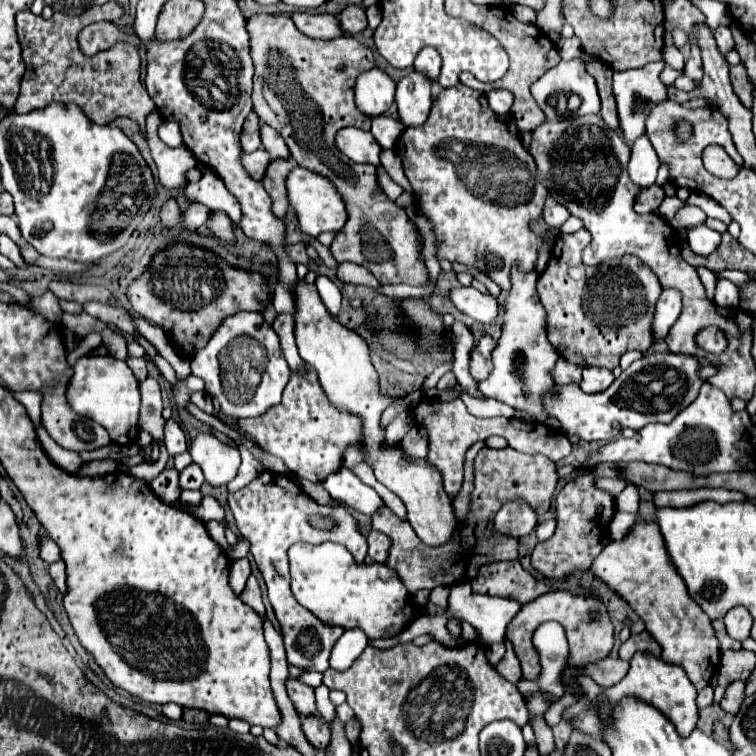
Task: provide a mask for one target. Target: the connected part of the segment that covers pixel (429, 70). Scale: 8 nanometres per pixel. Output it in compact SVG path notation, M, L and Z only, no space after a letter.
M425 46L425 50L421 50L415 58L415 70L421 74L427 74L431 80L437 80L439 70L441 70L441 56L437 54L437 50L433 50L431 46Z

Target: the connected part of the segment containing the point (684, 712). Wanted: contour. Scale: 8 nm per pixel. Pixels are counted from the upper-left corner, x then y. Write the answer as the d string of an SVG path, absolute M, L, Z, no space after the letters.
M637 652L631 660L631 668L629 668L627 676L619 684L605 690L605 696L609 700L621 700L627 694L633 694L633 696L649 702L657 710L661 710L675 724L675 728L681 736L689 736L697 724L697 704L695 704L697 690L693 688L685 670L677 664L663 662L661 658L653 656L651 652Z

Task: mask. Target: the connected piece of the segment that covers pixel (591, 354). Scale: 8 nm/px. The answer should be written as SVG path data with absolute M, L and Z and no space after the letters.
M585 228L573 234L561 234L551 250L549 266L537 280L537 296L547 312L547 338L555 350L571 364L577 366L601 366L613 370L619 366L619 358L627 350L647 352L653 346L653 310L661 294L659 278L639 258L621 256L609 258L601 266L585 266L581 252L589 242Z

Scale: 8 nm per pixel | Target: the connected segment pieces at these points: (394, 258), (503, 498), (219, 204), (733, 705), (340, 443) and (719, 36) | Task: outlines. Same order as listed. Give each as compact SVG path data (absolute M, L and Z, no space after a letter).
M255 14L247 20L247 30L251 36L251 58L255 62L255 78L253 78L253 110L261 118L263 124L275 128L285 144L289 146L291 156L295 162L307 170L313 170L325 178L329 178L339 194L345 200L349 220L345 228L339 232L339 236L331 244L333 258L341 262L355 262L359 266L365 266L373 272L373 276L381 284L397 284L405 282L411 286L425 286L431 282L431 276L425 268L425 262L419 252L419 234L415 224L409 220L403 208L399 208L395 202L391 202L383 190L377 184L377 168L369 164L355 164L345 154L341 154L335 146L335 134L341 128L347 126L371 126L371 118L361 114L353 100L353 86L355 78L371 70L375 66L373 52L357 42L353 36L341 36L335 40L313 40L305 34L301 34L291 16L287 14Z
M511 446L501 450L483 448L473 460L475 490L471 492L471 510L467 514L467 520L459 522L455 538L451 538L447 544L435 548L425 546L411 530L411 526L399 516L395 516L387 506L381 506L381 510L371 516L371 528L389 536L391 550L385 560L385 566L397 572L409 594L415 594L417 590L433 590L435 586L453 586L457 582L475 578L477 570L489 562L517 560L519 540L513 536L505 536L493 528L493 518L497 510L505 502L521 498L540 516L549 510L557 482L559 474L555 462L541 454L523 454L513 450Z
M214 173L203 174L199 182L187 184L185 196L189 202L199 202L211 211L227 212L229 218L233 220L233 224L239 224L241 220L242 213L237 198L231 192L227 192L223 181Z
M733 682L729 684L723 700L719 702L721 708L729 714L737 714L737 710L741 708L741 702L743 702L743 694L745 694L745 684L743 682Z
M311 368L291 374L283 390L283 402L271 406L261 416L239 420L239 424L259 442L263 450L285 460L291 472L309 482L323 482L333 470L337 470L343 464L343 454L349 444L361 446L359 418L351 418L329 404L317 382L317 372Z
M719 26L715 30L715 42L717 42L717 48L721 50L721 54L725 56L727 52L731 52L733 48L733 38L731 38L731 30L727 26Z

